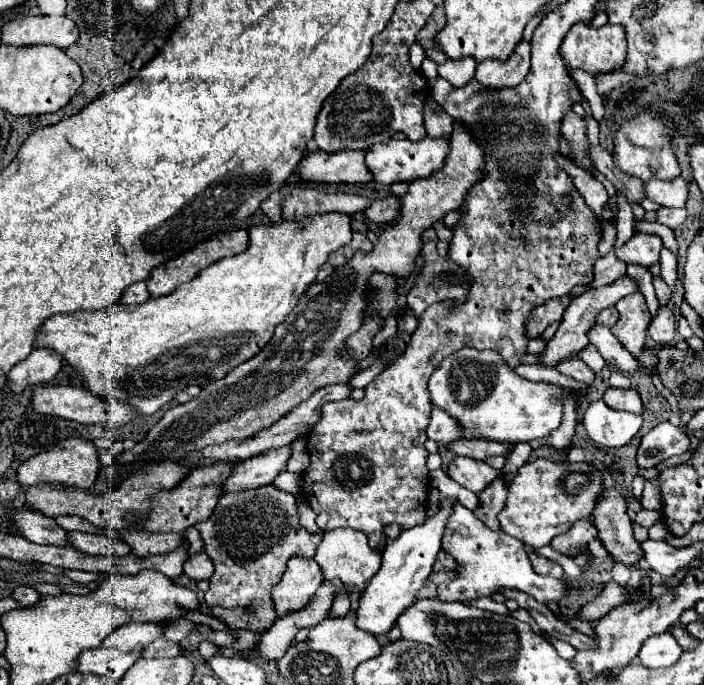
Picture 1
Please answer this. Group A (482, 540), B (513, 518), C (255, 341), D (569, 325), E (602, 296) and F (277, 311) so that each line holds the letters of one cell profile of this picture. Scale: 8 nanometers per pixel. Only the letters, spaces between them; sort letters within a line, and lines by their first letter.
A
B
C F
D E

